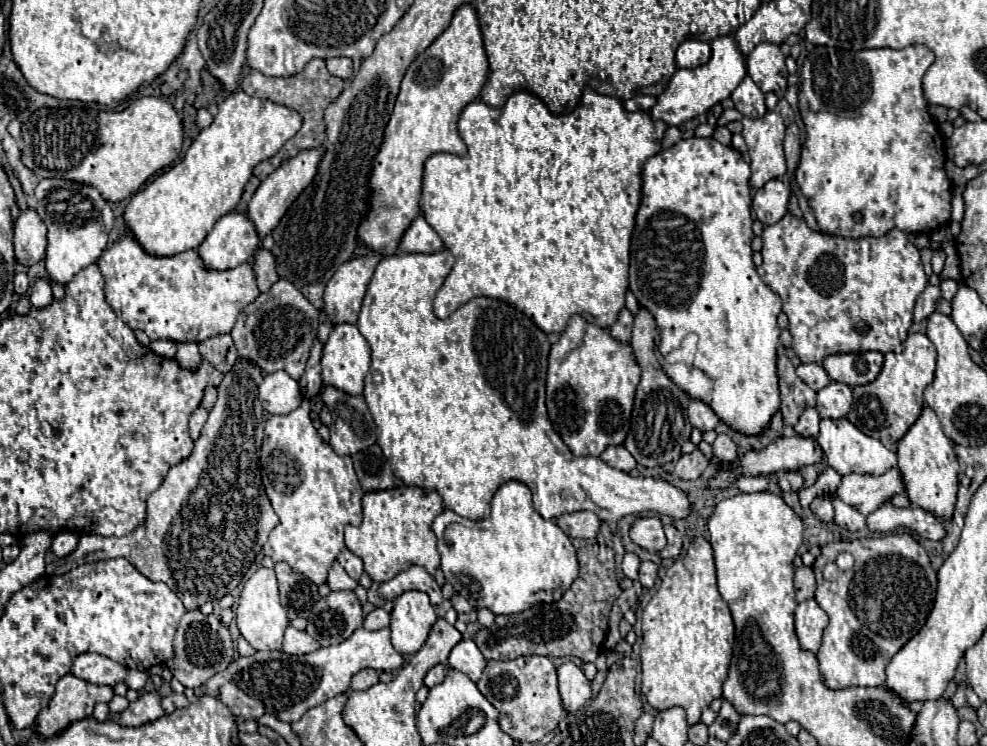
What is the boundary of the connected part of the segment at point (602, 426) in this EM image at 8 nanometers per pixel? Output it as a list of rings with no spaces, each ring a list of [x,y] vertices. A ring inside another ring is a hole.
[[[575,314],[569,326],[551,346],[547,370],[547,410],[555,432],[563,438],[575,456],[601,456],[609,446],[621,446],[629,434],[631,408],[635,388],[641,380],[641,368],[635,360],[631,344],[615,340],[607,328],[589,324],[583,316]]]

